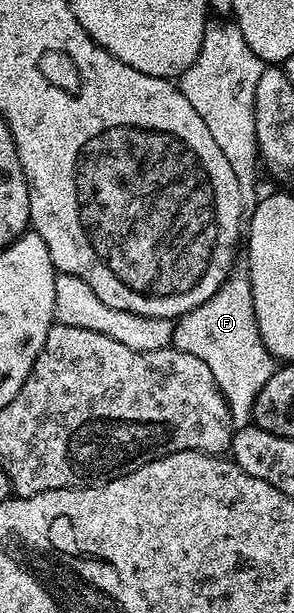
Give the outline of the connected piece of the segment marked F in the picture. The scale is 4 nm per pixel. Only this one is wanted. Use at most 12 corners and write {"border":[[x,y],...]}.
{"border":[[250,274],[174,321],[172,345],[212,371],[234,428],[251,424],[276,358]]}

